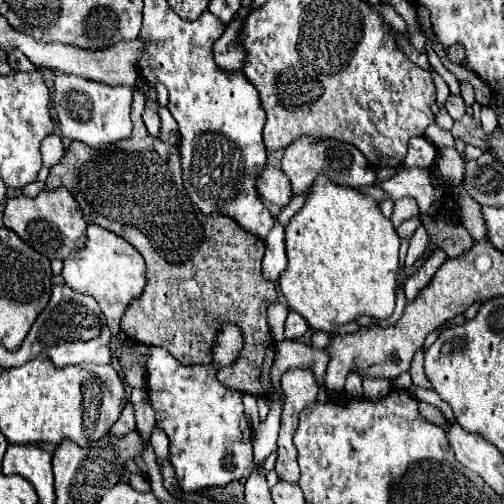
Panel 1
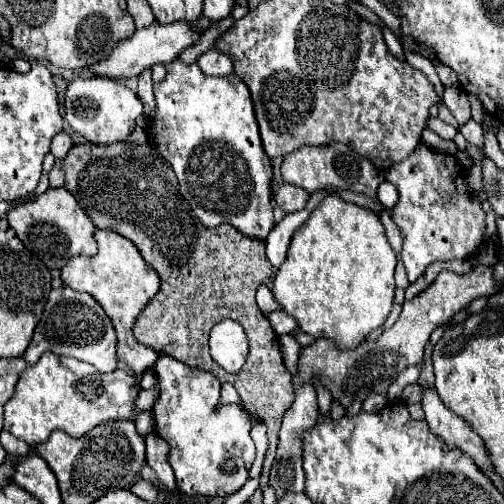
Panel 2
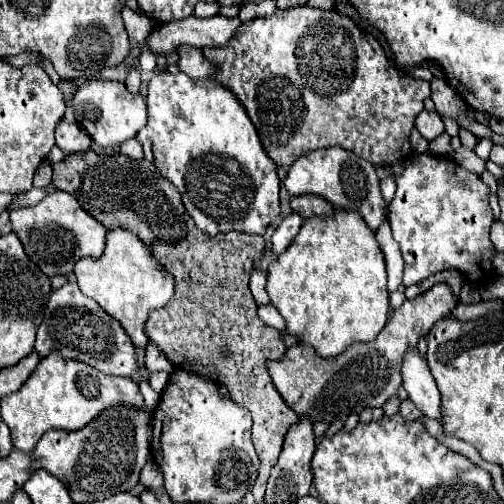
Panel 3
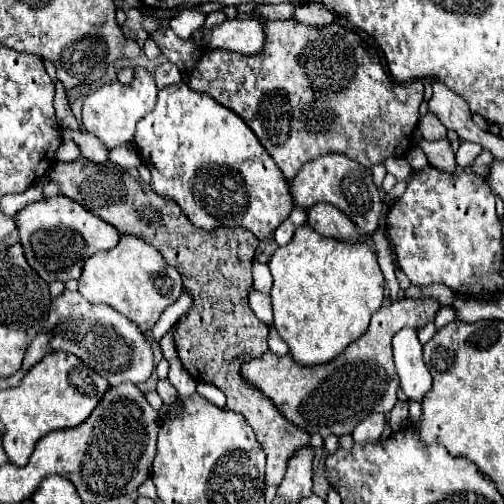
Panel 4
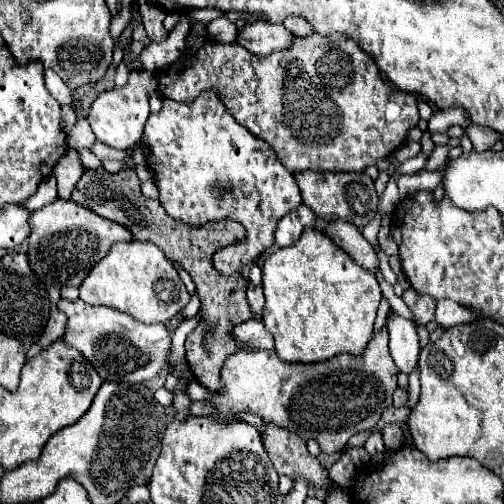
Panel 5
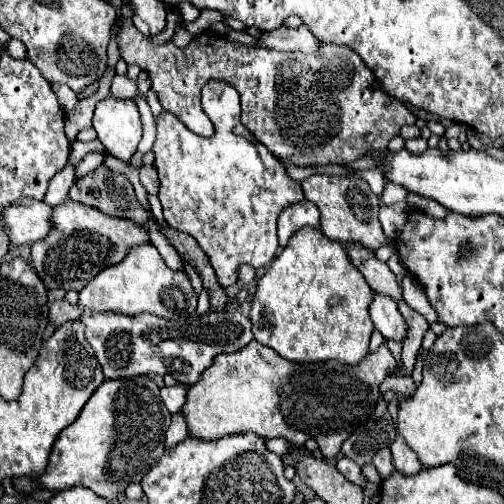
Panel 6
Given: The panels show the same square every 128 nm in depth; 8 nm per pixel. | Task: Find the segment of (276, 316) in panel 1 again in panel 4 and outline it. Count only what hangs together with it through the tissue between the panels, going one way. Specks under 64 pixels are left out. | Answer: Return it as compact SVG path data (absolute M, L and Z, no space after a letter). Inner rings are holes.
M254 262L252 274L254 274L254 288L260 290L260 292L264 292L264 294L268 294L270 286L272 286L272 276L268 272L268 266L260 264L260 262Z

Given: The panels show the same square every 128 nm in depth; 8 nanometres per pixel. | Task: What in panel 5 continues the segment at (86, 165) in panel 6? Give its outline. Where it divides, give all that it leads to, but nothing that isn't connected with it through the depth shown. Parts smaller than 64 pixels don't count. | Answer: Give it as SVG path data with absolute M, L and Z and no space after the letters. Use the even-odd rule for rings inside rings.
M68 150L56 164L54 176L58 180L58 192L72 192L80 176L84 174L84 164L80 160L80 154L76 150Z

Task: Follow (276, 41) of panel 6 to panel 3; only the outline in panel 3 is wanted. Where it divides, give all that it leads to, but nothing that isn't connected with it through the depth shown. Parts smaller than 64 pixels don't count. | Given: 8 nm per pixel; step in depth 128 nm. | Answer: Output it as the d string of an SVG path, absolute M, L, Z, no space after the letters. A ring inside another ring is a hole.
M188 16L178 22L168 22L160 26L150 38L148 46L154 54L170 54L174 52L180 44L196 46L196 48L222 48L226 46L234 36L240 26L240 18L224 18L224 16L212 16L212 18L194 18Z

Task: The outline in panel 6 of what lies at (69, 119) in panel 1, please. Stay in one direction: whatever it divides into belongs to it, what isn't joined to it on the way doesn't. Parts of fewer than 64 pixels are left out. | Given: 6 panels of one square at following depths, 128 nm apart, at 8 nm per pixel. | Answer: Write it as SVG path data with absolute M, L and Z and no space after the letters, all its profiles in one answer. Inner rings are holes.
M108 96L96 104L94 130L104 148L124 162L132 158L142 140L142 122L132 100L116 100Z

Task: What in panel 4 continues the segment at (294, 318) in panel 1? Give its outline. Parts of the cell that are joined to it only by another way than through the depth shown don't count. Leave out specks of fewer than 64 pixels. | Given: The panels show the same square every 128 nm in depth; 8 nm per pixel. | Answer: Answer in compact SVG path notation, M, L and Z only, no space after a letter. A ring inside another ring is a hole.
M256 288L250 290L250 308L254 310L254 314L264 322L264 324L272 324L272 304L270 304L270 296L258 292Z

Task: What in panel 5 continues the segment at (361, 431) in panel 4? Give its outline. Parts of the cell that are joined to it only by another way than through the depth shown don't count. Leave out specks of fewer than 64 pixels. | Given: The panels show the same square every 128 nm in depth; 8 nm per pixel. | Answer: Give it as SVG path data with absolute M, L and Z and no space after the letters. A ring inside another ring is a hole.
M372 432L370 438L366 440L364 448L366 448L366 452L368 452L370 456L378 456L378 454L382 454L386 448L384 448L384 442L382 442L380 432Z

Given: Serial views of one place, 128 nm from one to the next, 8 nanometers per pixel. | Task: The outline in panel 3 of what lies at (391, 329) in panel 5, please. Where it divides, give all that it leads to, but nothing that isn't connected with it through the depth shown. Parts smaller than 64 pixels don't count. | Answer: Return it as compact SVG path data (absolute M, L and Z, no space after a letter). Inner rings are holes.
M408 348L402 358L402 386L424 416L440 420L440 392L418 348Z

